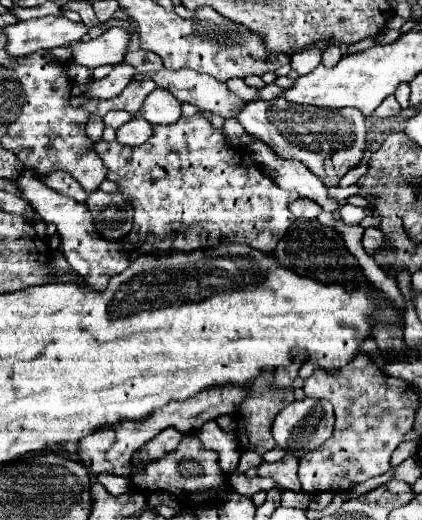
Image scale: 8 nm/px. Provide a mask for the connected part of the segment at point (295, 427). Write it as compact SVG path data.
M304 398L300 402L288 404L284 410L278 412L274 424L272 424L272 436L276 440L276 446L282 448L290 456L304 456L306 452L318 448L322 442L326 442L332 436L334 428L334 408L326 400L316 398Z

